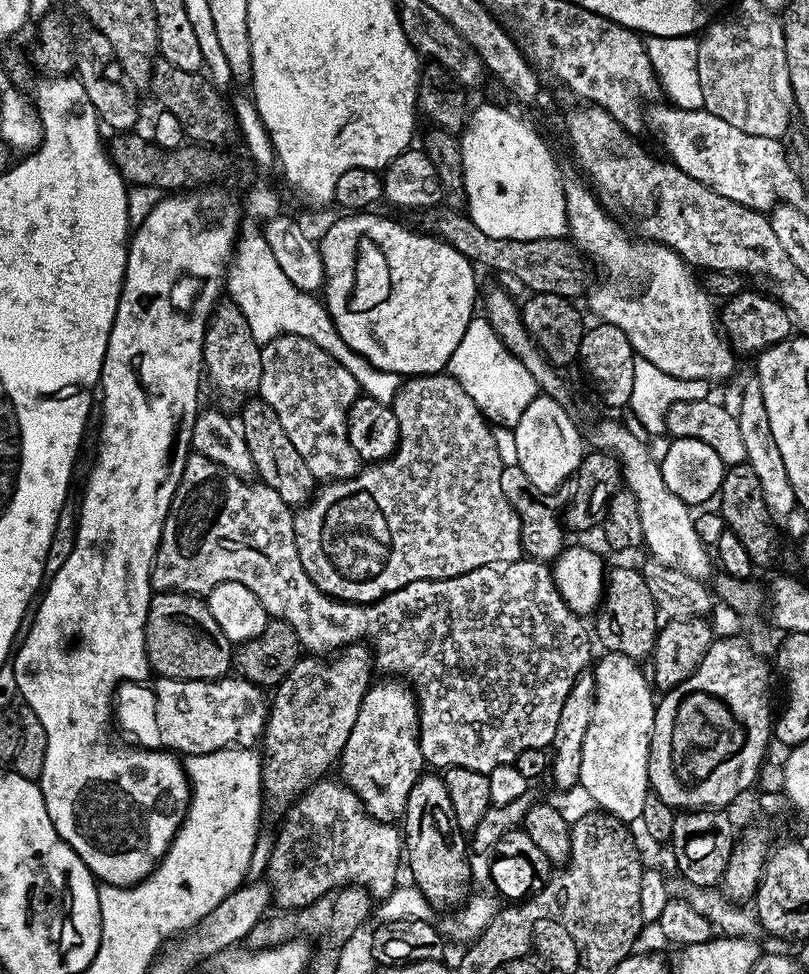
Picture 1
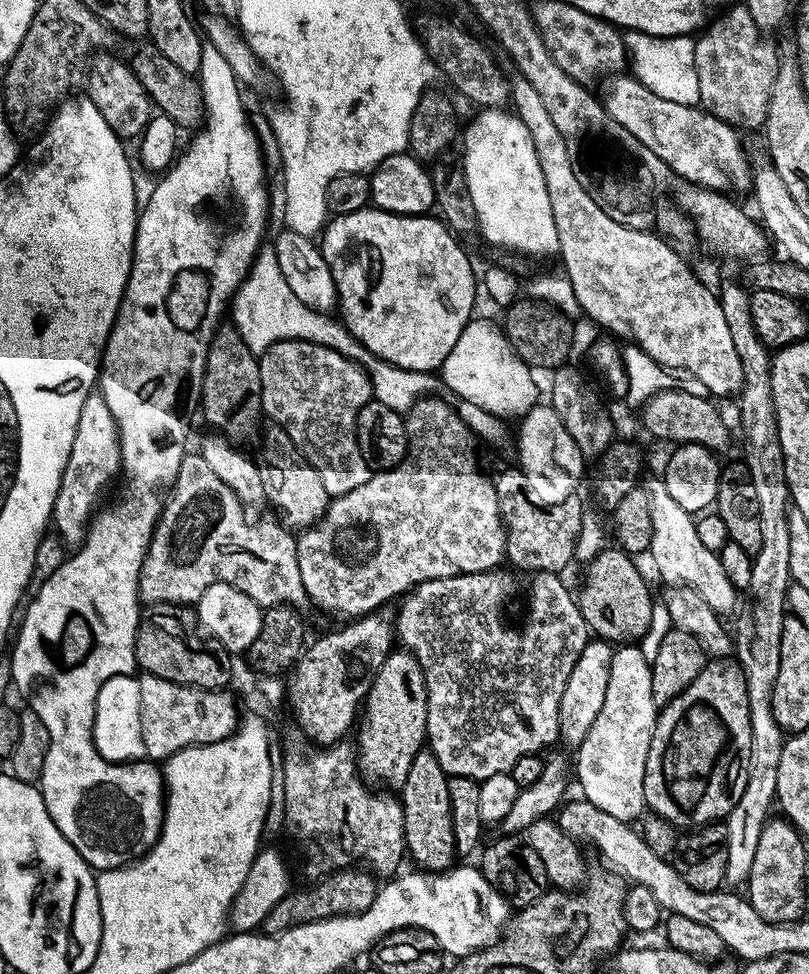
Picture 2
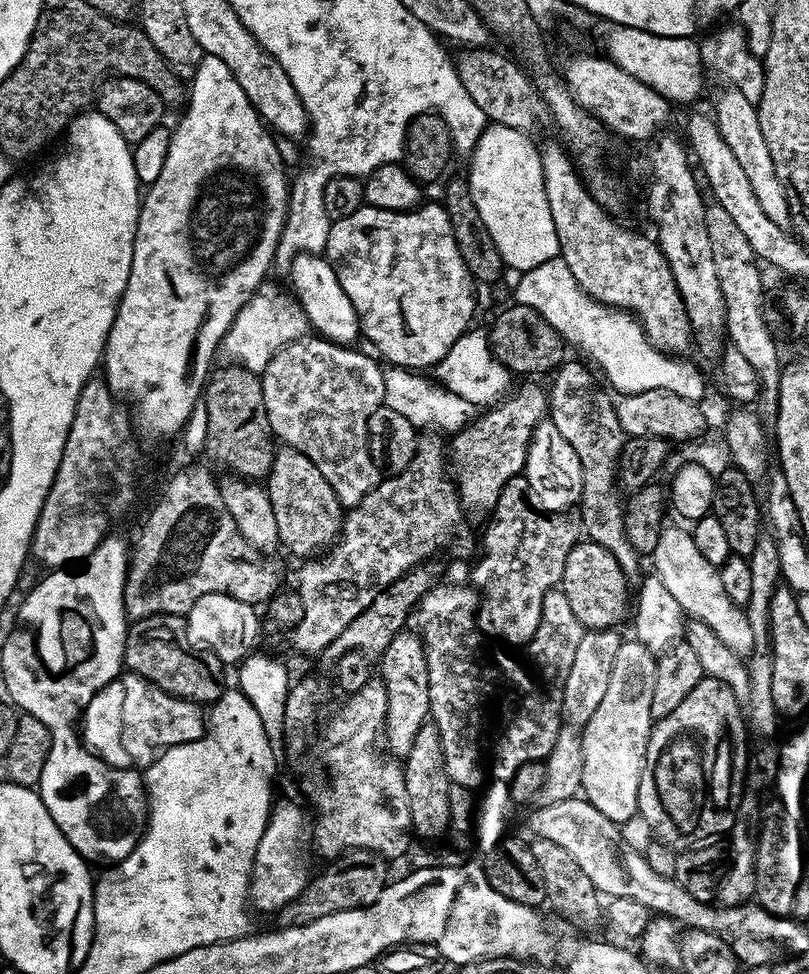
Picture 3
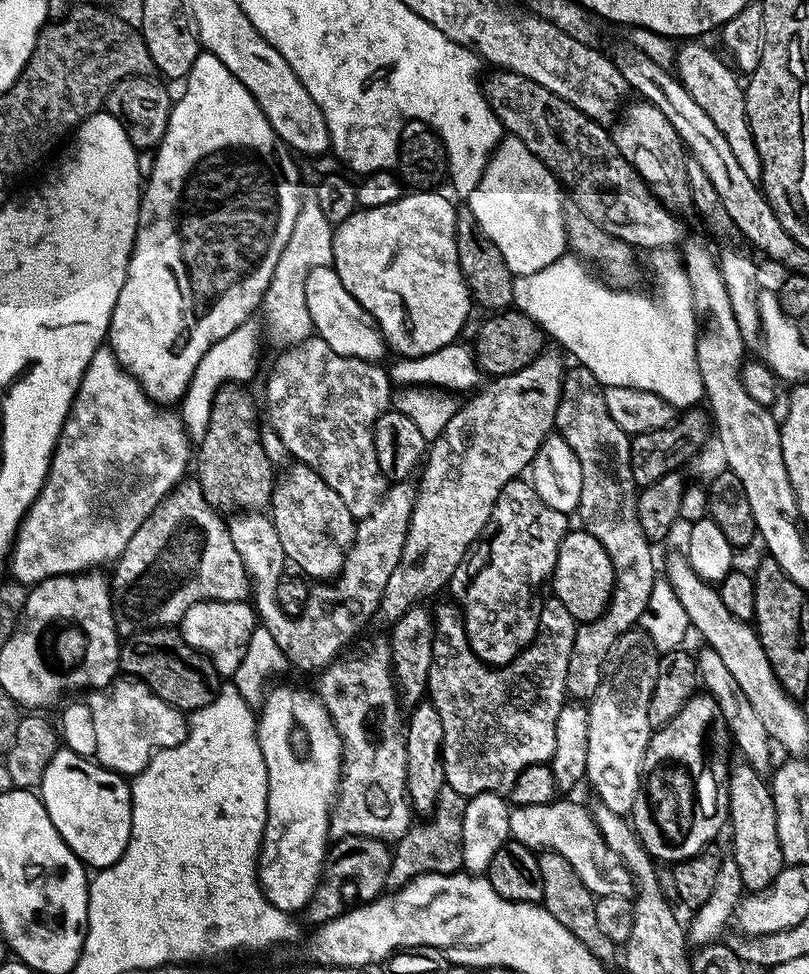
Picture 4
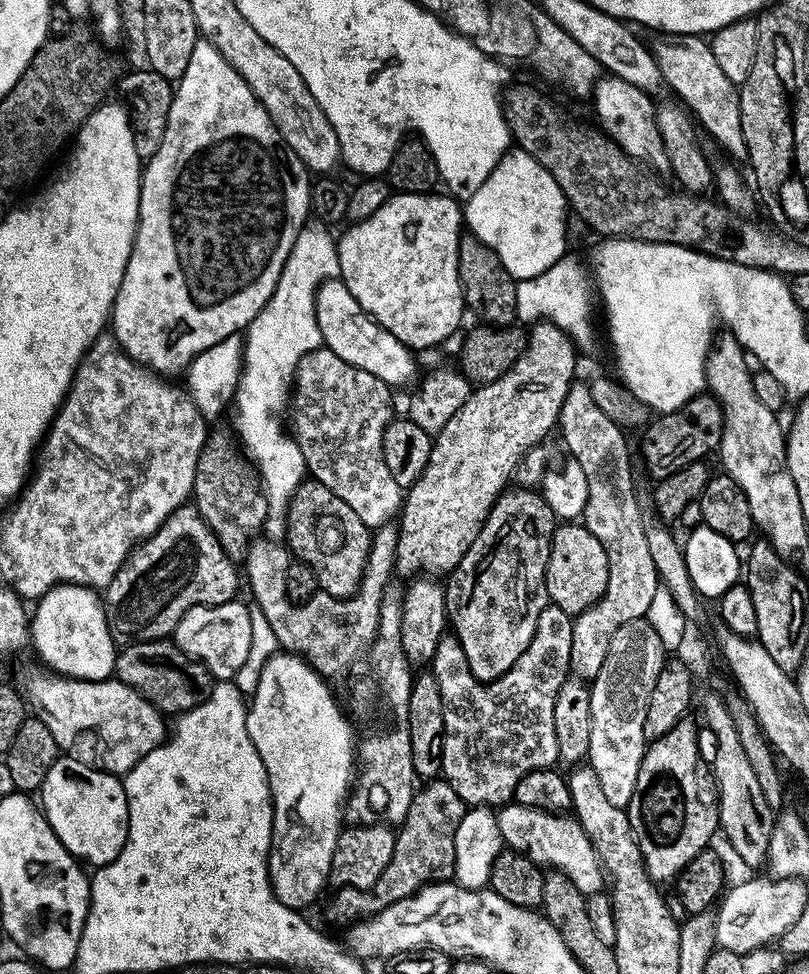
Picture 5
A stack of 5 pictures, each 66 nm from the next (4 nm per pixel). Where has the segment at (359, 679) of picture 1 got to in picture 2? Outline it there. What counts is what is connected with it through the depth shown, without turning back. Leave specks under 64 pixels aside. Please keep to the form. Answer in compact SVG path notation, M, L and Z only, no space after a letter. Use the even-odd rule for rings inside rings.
M388 610L369 612L345 623L348 624L345 628L336 628L318 637L313 644L311 641L292 665L286 680L286 704L296 715L295 727L301 728L313 744L331 746L341 743L351 726L353 729L366 696L366 684L360 680L352 684L348 677L348 663L351 660L373 660L373 665L378 666L393 651L394 616L391 611L384 611Z

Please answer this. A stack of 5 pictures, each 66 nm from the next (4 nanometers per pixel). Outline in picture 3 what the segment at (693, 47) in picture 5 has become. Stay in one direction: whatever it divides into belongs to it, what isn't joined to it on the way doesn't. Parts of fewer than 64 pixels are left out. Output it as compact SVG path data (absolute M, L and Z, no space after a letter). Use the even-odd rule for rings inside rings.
M728 86L723 90L725 92L716 100L716 112L714 112L716 126L726 145L730 146L731 153L738 158L738 163L742 166L743 173L747 175L763 213L778 226L787 229L792 223L792 215L788 209L782 182L778 182L778 174L774 174L774 158L770 158L766 138L762 138L762 126L758 126L756 104L748 100L737 88Z

